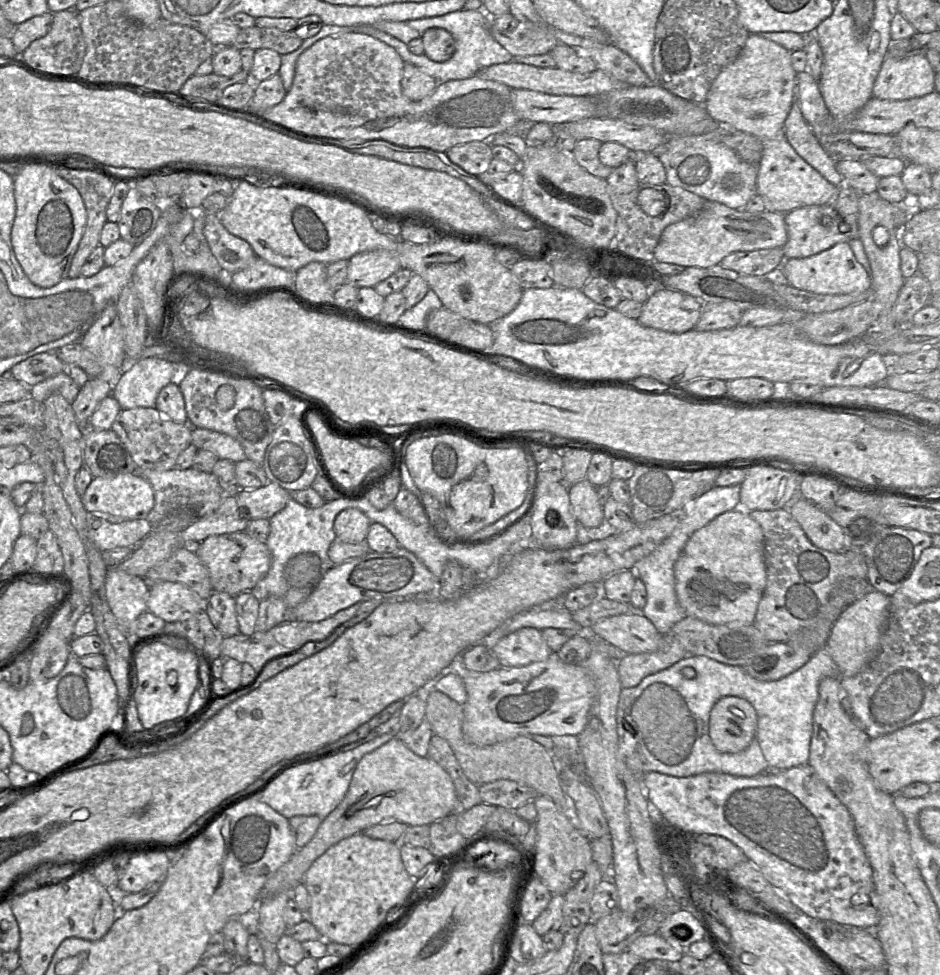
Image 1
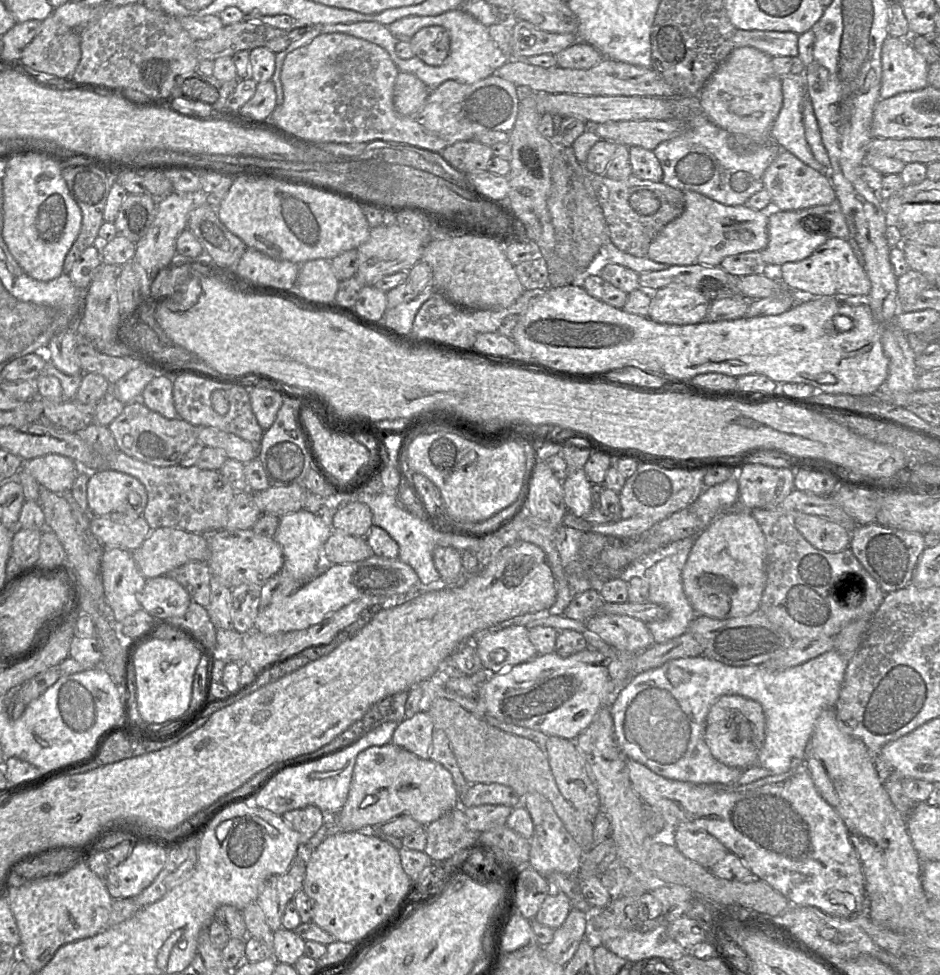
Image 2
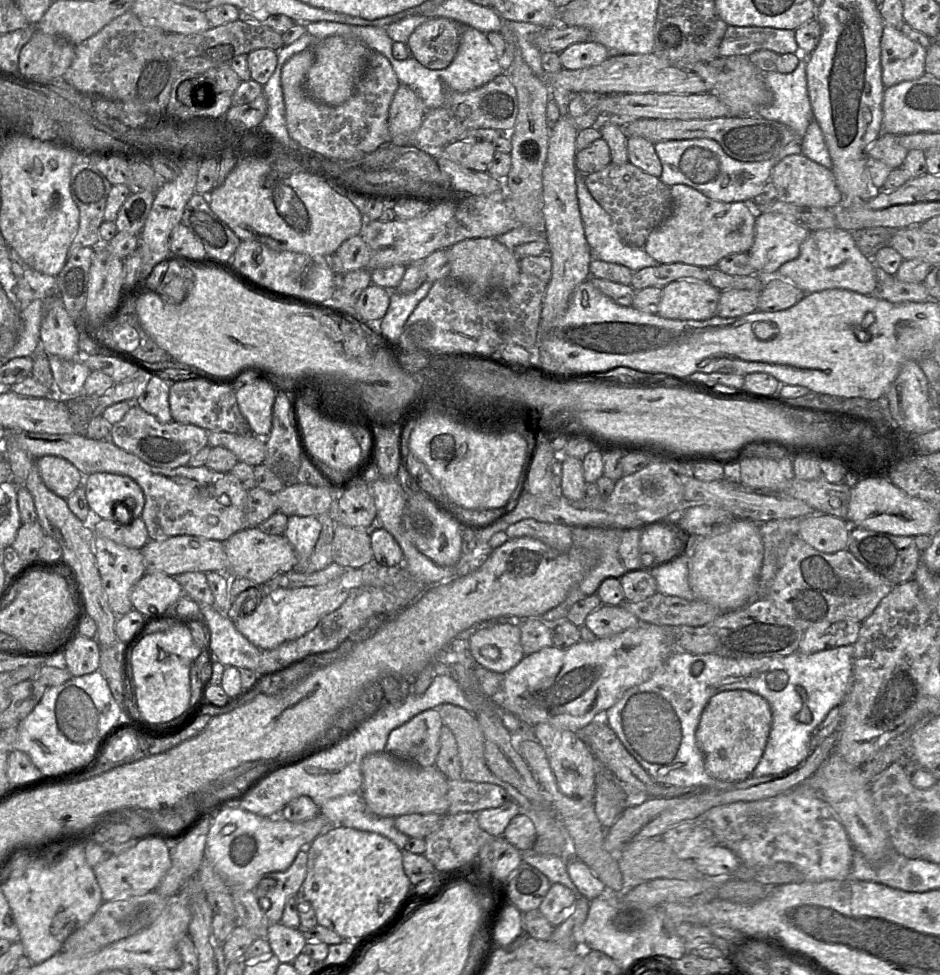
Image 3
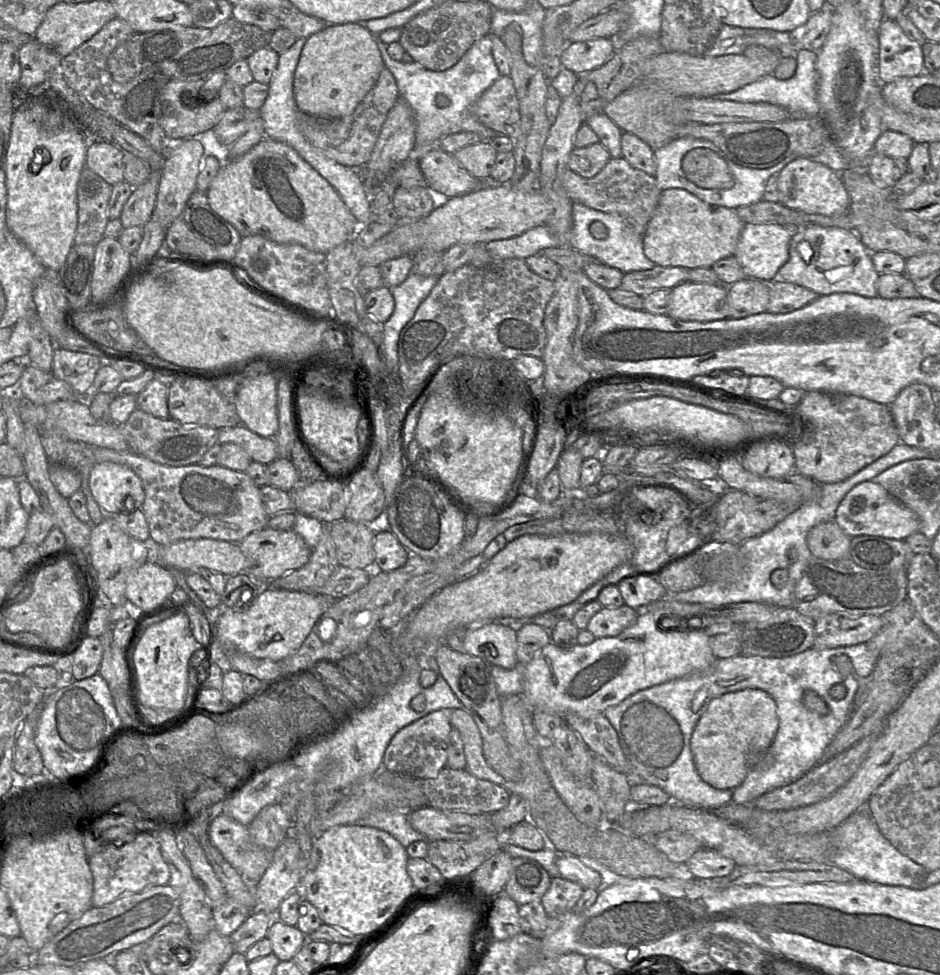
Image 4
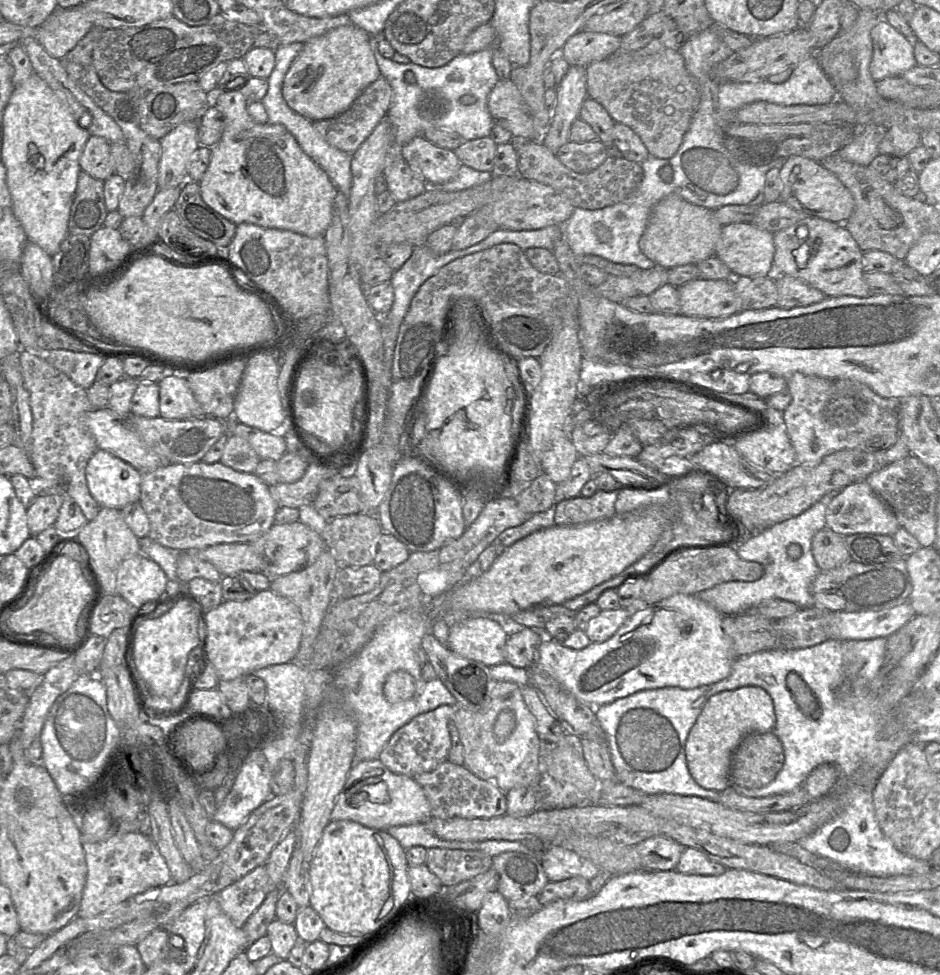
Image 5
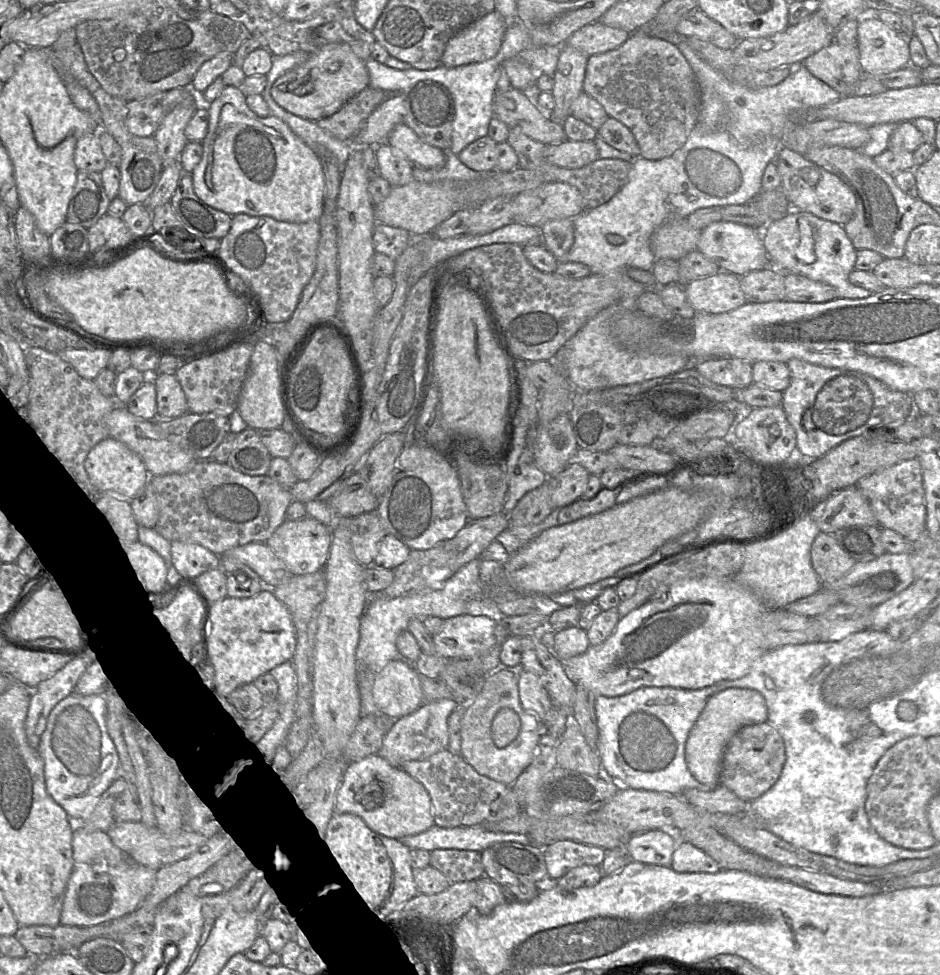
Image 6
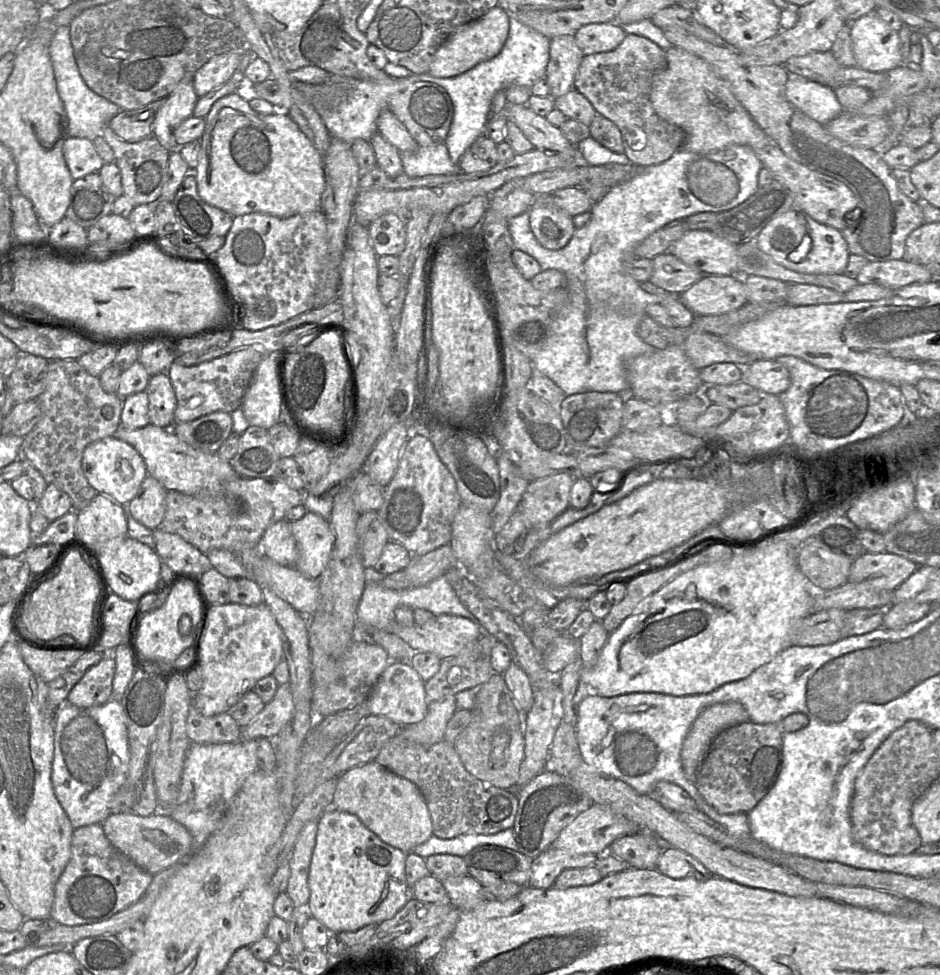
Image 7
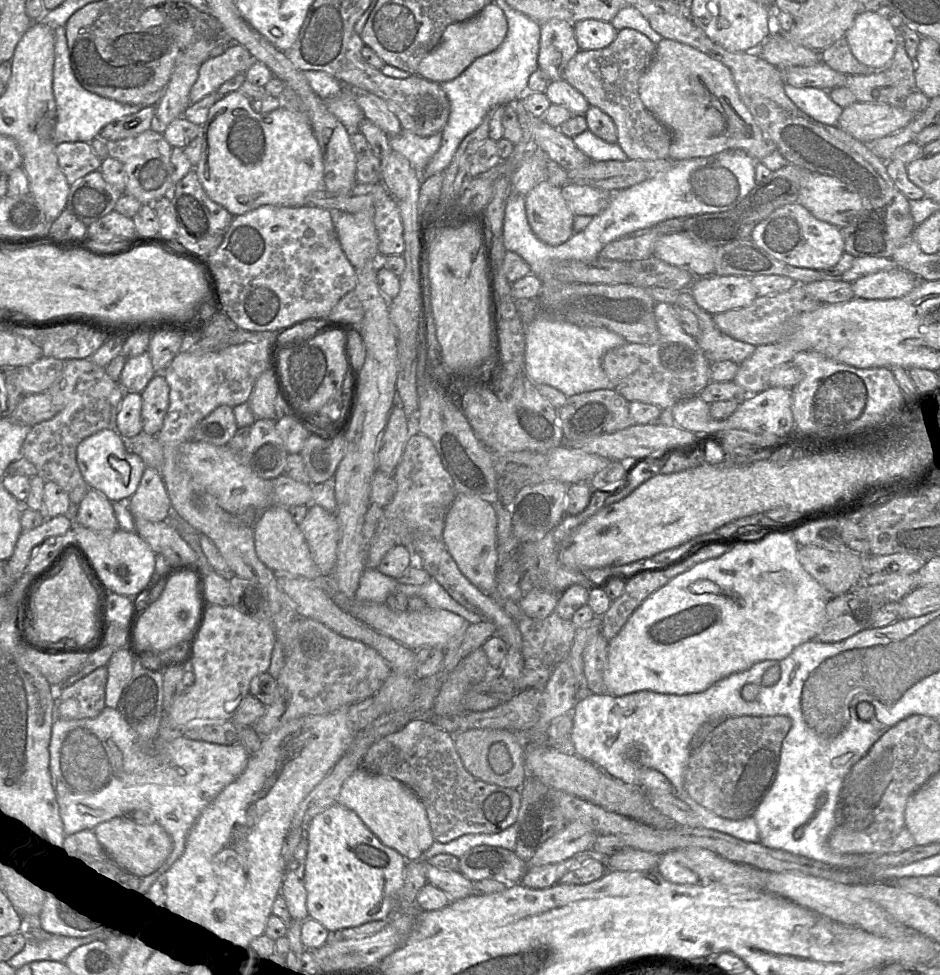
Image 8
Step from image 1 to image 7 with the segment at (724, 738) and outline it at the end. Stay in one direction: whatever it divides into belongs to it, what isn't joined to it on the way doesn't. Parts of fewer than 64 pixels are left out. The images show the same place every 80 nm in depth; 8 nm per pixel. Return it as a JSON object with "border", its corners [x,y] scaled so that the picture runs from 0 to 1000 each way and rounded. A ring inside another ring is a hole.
{"border":[[[785,720],[761,722],[745,731],[724,769],[726,786],[735,803],[739,804],[743,789],[762,755],[780,744],[797,738],[794,726]]]}

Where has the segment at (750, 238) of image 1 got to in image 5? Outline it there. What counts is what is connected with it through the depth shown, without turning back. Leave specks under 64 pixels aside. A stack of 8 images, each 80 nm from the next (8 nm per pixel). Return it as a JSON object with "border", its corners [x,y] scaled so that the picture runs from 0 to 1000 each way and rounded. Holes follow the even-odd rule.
{"border":[[[712,200],[695,213],[680,253],[699,273],[709,276],[741,271],[761,263],[767,235],[768,231],[762,225],[760,215],[735,209],[720,200]]]}

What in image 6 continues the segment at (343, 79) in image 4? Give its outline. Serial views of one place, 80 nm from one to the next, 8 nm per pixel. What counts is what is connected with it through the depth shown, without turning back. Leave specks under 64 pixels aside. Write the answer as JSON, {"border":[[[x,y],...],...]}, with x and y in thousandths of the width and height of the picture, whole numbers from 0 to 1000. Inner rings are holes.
{"border":[[[352,44],[330,55],[326,63],[297,79],[288,90],[293,105],[310,117],[338,124],[360,115],[366,107],[393,89],[386,64],[367,44]]]}

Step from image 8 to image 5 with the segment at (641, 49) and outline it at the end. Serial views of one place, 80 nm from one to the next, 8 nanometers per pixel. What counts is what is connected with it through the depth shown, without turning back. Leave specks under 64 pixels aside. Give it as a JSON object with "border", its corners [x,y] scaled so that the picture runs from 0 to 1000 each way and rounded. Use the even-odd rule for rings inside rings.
{"border":[[[657,50],[647,59],[624,68],[623,76],[626,97],[646,113],[654,126],[671,131],[681,141],[691,160],[711,163],[720,156],[745,106],[744,88],[731,72],[722,51],[709,50],[695,56],[680,57]]]}

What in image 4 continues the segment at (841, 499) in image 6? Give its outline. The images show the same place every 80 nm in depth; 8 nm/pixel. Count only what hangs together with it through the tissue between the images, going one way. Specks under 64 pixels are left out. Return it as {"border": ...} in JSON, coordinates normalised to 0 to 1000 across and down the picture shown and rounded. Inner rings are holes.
{"border":[[[929,492],[909,498],[893,516],[886,533],[904,551],[931,549],[955,554],[963,554],[977,546],[979,538],[976,528],[968,521]]]}

